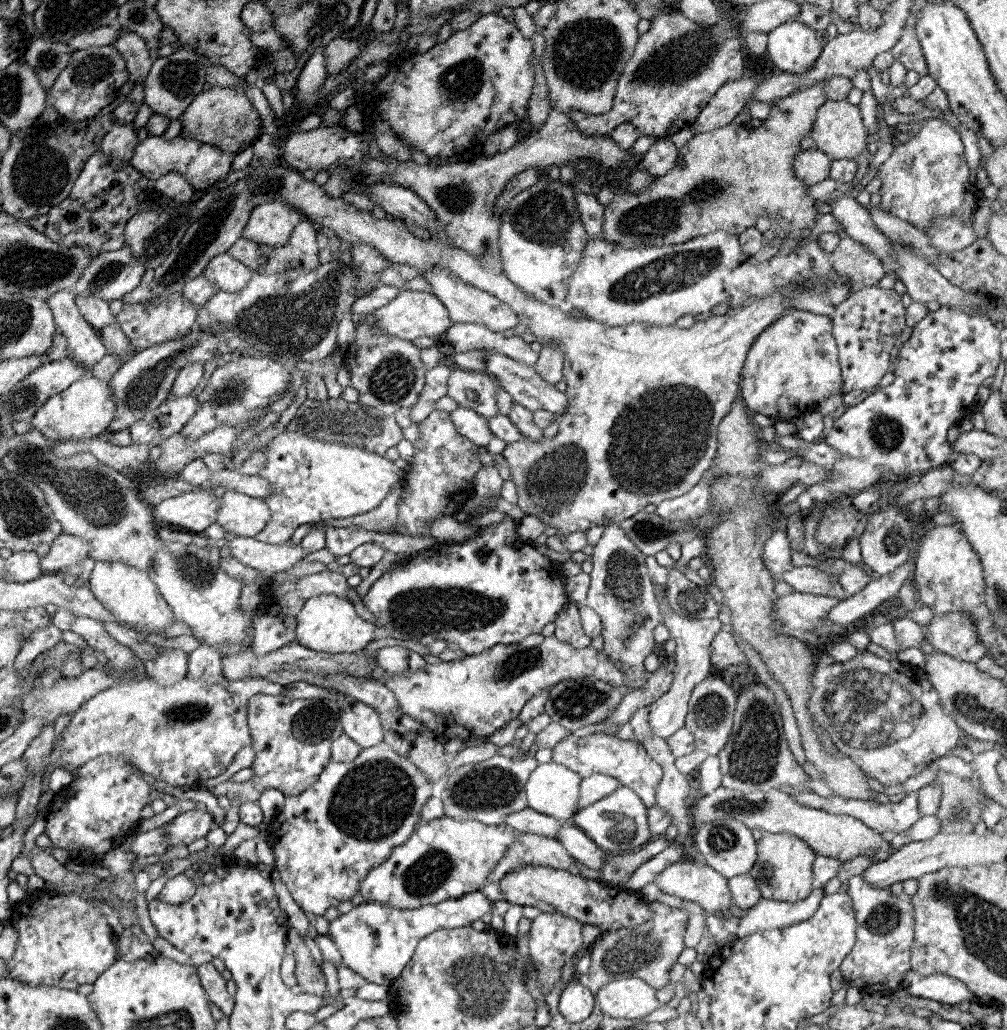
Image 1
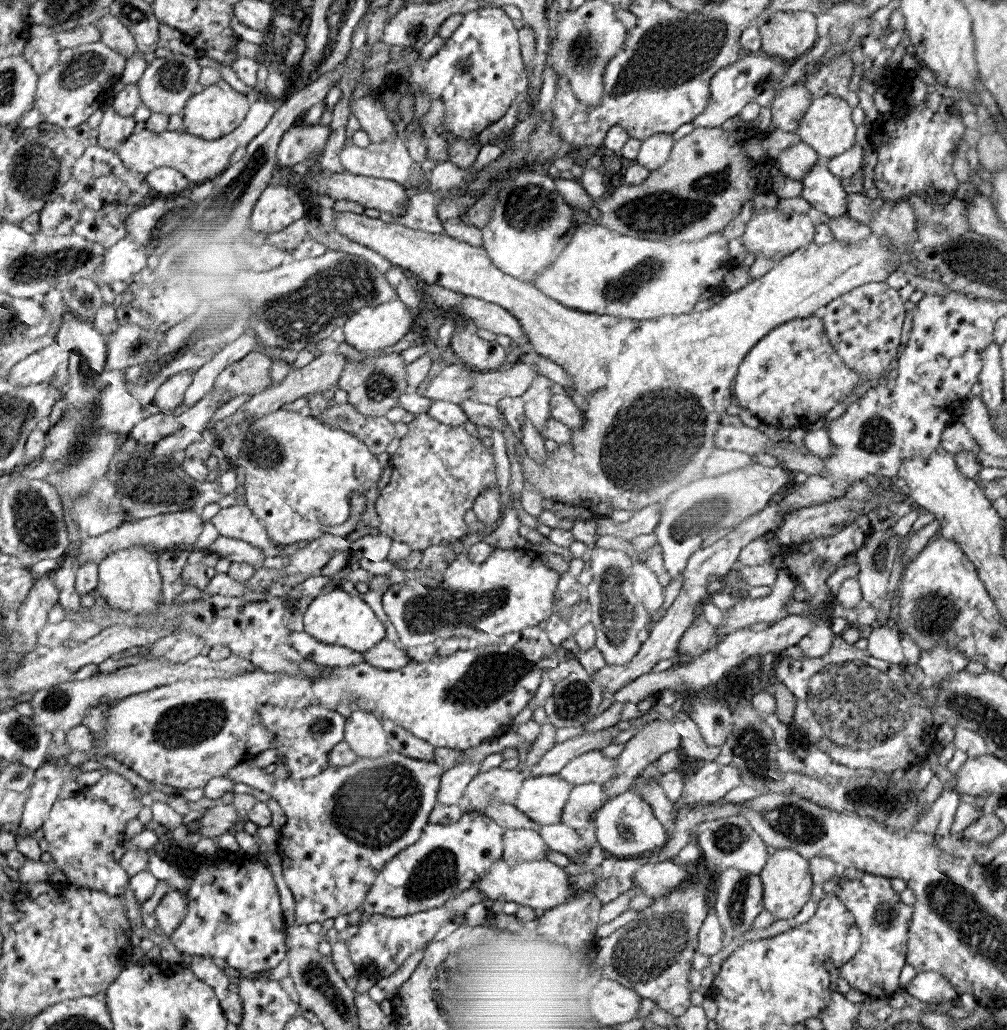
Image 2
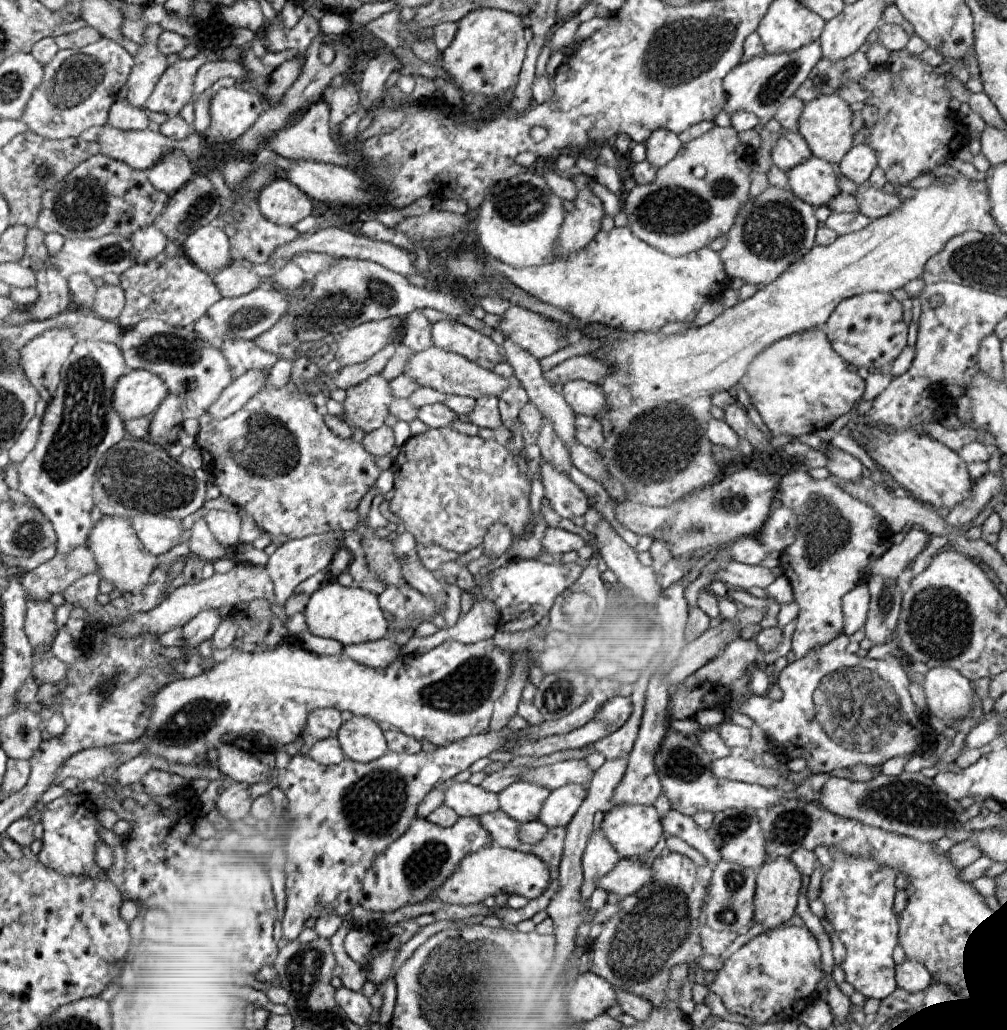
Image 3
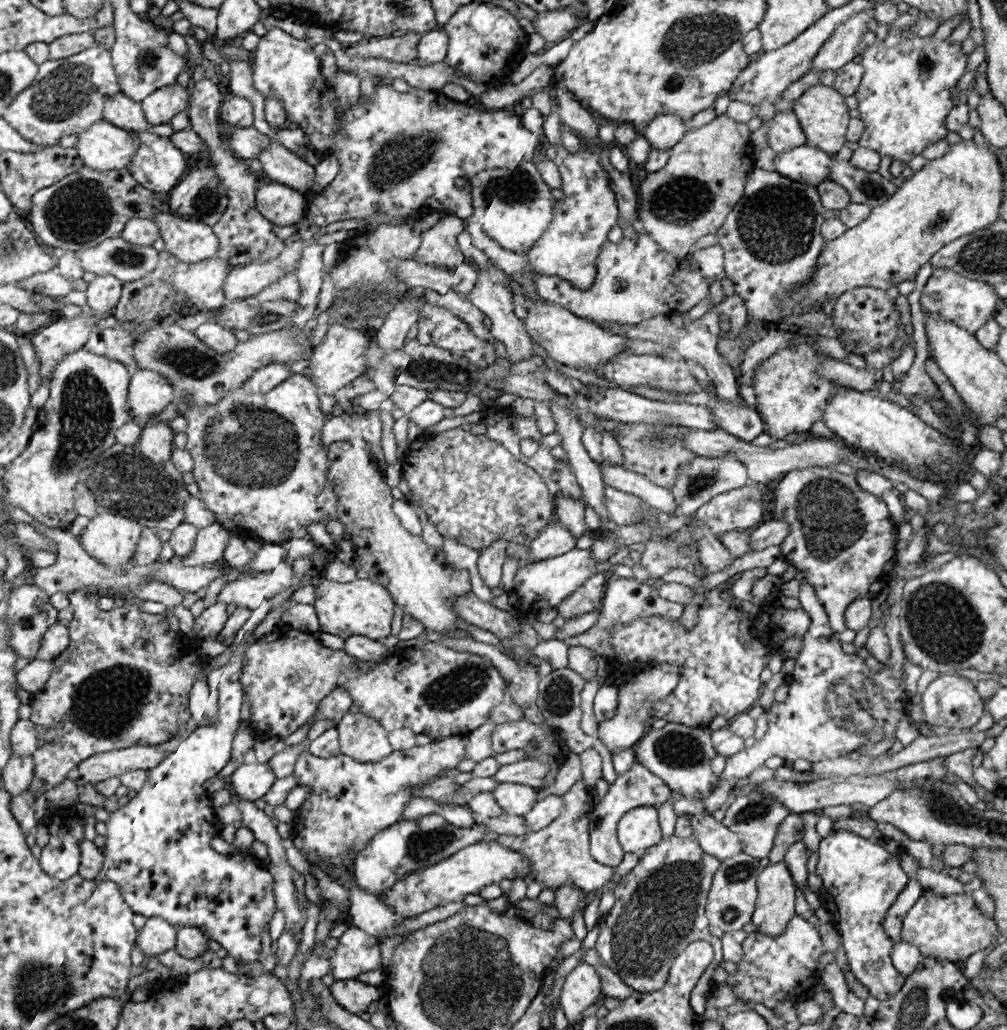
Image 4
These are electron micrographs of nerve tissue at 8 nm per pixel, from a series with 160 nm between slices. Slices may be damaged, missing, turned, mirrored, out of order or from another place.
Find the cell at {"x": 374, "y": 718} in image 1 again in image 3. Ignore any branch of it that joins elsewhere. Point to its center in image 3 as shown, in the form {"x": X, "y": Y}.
{"x": 363, "y": 740}

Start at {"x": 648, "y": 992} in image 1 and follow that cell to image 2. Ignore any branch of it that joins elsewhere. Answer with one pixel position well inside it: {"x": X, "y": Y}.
{"x": 611, "y": 1004}

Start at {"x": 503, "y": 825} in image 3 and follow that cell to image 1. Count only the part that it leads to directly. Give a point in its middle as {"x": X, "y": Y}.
{"x": 533, "y": 850}

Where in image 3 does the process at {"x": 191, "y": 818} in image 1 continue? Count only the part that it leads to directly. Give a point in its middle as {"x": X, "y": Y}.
{"x": 235, "y": 804}

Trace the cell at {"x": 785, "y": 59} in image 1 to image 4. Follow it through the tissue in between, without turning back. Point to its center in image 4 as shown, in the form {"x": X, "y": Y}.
{"x": 794, "y": 2}

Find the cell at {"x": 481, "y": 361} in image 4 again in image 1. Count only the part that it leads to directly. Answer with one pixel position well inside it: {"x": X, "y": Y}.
{"x": 522, "y": 382}

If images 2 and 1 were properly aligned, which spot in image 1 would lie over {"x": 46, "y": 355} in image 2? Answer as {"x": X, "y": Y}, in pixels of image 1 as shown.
{"x": 40, "y": 351}

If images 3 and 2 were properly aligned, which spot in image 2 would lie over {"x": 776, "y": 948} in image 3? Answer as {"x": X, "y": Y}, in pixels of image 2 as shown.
{"x": 782, "y": 952}

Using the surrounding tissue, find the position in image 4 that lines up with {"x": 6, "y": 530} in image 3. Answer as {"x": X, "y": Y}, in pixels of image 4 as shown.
{"x": 3, "y": 536}

